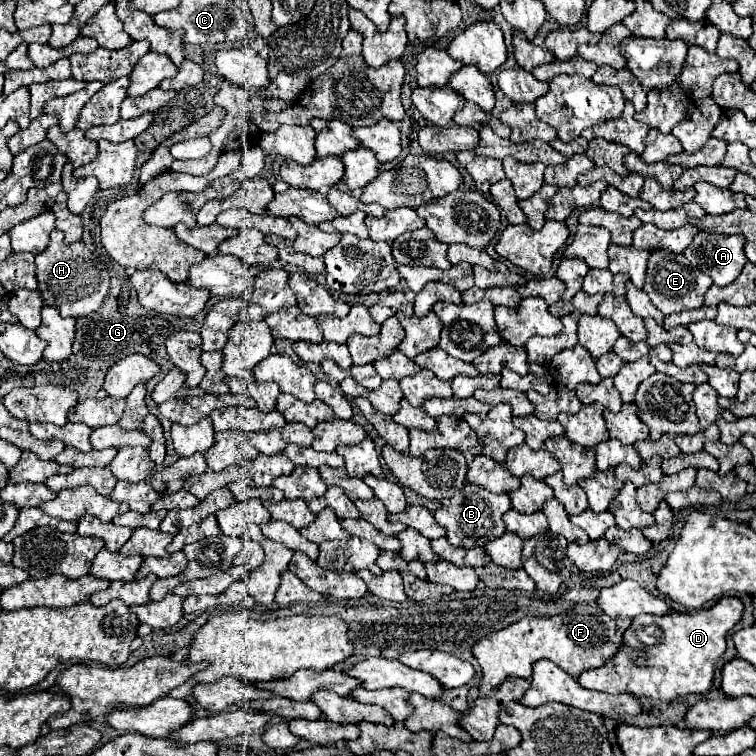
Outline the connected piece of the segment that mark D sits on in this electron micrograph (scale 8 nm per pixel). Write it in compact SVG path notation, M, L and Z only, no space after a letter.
M724 596L712 608L698 612L638 616L624 632L624 642L616 656L612 656L606 666L578 674L576 682L588 690L634 694L638 698L646 696L664 702L688 694L706 694L712 686L714 666L726 648L726 634L734 624L740 622L742 612L744 604L738 598Z

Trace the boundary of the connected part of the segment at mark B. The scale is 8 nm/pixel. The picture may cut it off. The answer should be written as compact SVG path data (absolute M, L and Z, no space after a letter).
M466 484L450 498L448 506L442 506L434 512L434 520L448 530L446 538L452 546L464 546L464 548L486 546L488 542L496 540L498 536L502 536L506 532L506 526L502 522L502 514L510 508L512 508L512 502L506 492L494 494L494 492L488 492L480 486Z

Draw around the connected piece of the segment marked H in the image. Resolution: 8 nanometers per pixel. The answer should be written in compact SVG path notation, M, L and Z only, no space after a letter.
M52 230L48 248L36 256L36 278L44 304L56 306L62 316L72 318L96 312L110 290L106 266L84 246L84 242L64 244L64 234L60 230Z

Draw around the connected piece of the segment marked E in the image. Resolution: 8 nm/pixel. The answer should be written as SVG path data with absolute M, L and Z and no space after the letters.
M656 250L650 254L648 270L646 270L646 284L644 292L650 296L652 304L662 314L678 314L684 310L700 308L704 302L704 292L712 286L712 278L708 274L698 272L692 268L684 254L672 254L668 250Z

